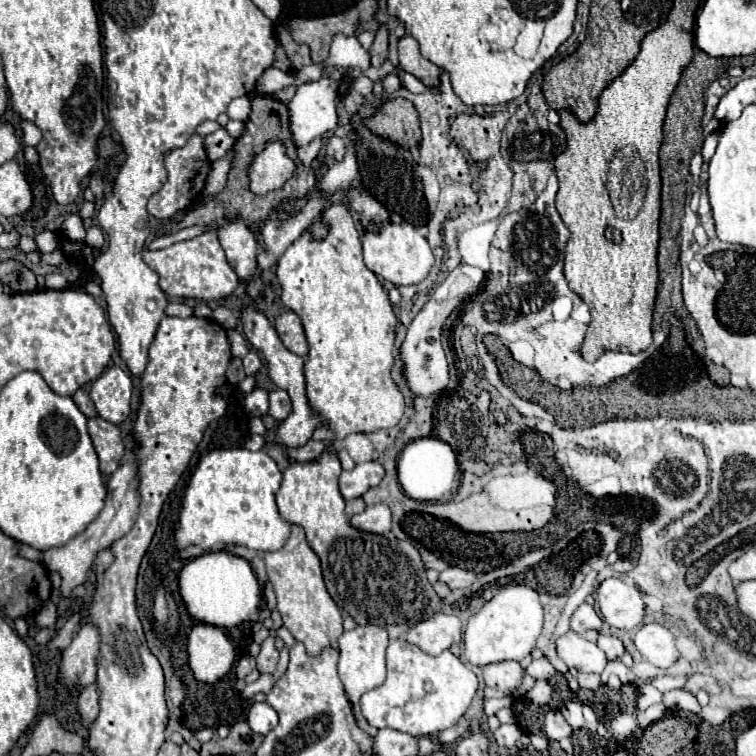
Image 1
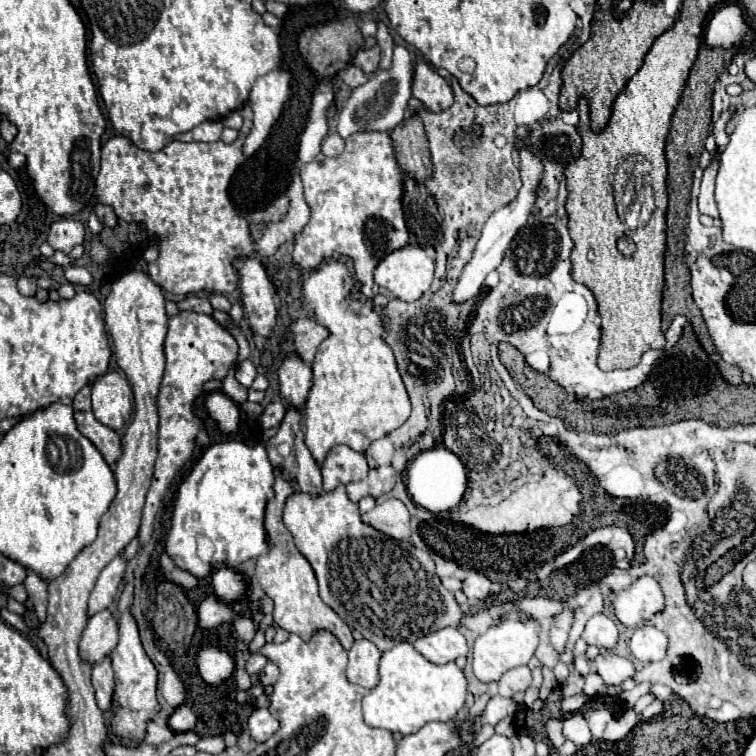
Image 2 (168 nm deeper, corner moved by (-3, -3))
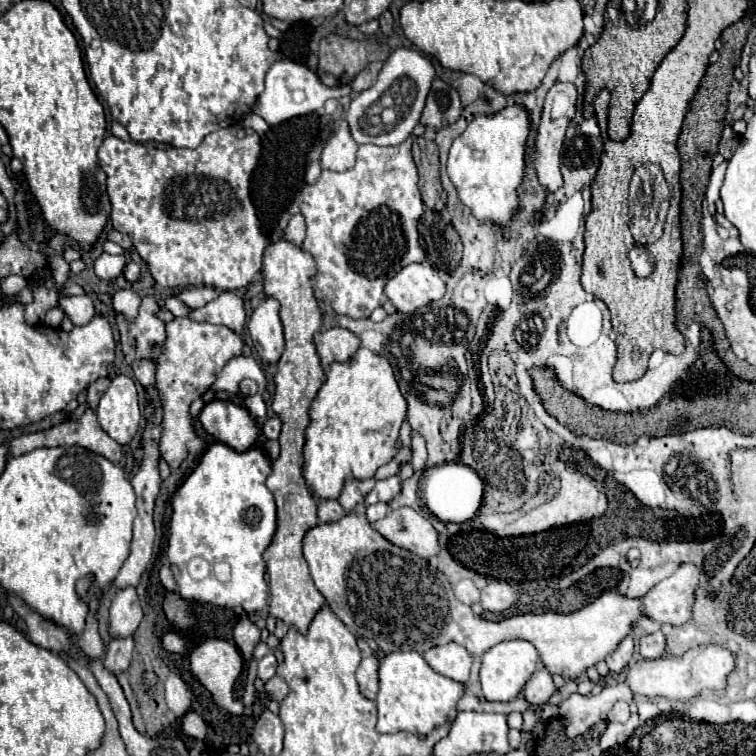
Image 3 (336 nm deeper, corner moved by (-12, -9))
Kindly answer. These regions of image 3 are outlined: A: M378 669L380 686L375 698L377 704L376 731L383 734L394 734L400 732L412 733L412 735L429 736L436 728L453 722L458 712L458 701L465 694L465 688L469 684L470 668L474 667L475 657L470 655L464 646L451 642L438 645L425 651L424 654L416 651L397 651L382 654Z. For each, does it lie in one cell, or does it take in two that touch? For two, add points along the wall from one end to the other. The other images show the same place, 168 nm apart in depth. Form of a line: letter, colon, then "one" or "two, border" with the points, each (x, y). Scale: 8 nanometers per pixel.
A: two, border (422, 654), (421, 656), (437, 672), (459, 680), (466, 686)

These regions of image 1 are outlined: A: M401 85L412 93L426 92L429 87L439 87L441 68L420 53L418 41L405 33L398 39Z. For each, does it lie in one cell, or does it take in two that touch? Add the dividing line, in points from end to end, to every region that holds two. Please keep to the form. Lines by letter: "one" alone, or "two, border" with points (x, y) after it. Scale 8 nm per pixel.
A: two, border (401, 72), (404, 70), (412, 73), (429, 86)

